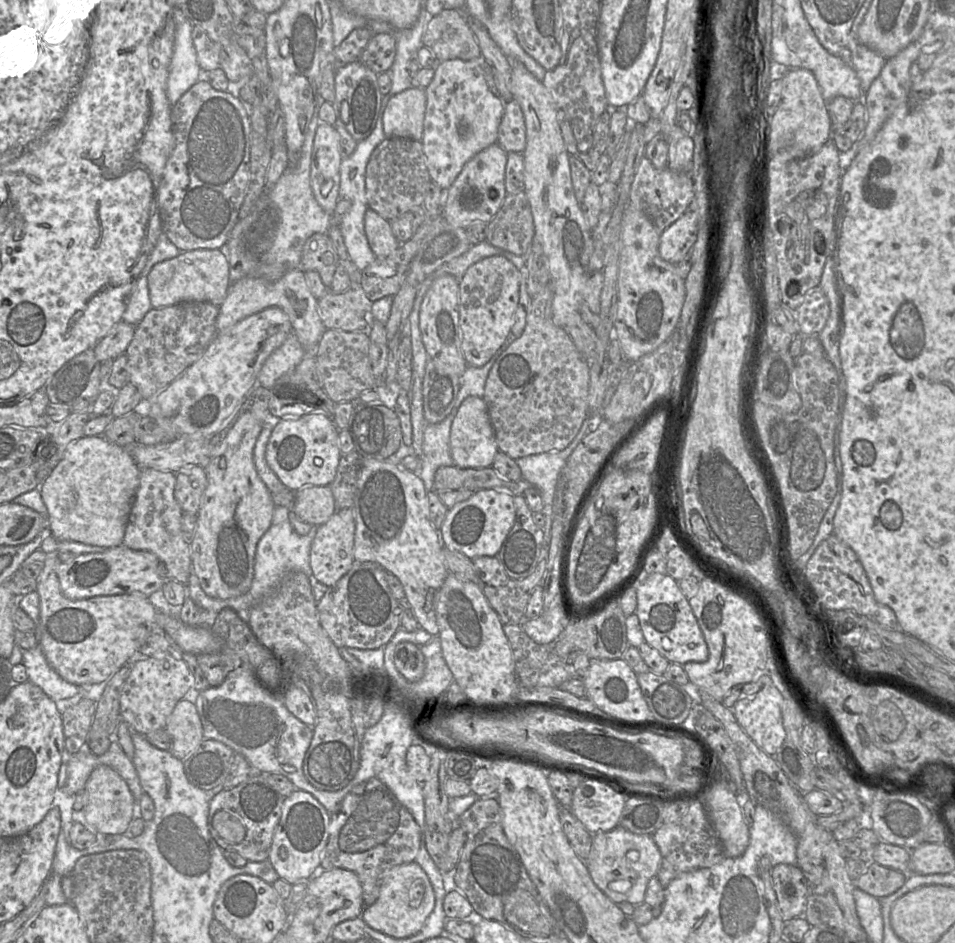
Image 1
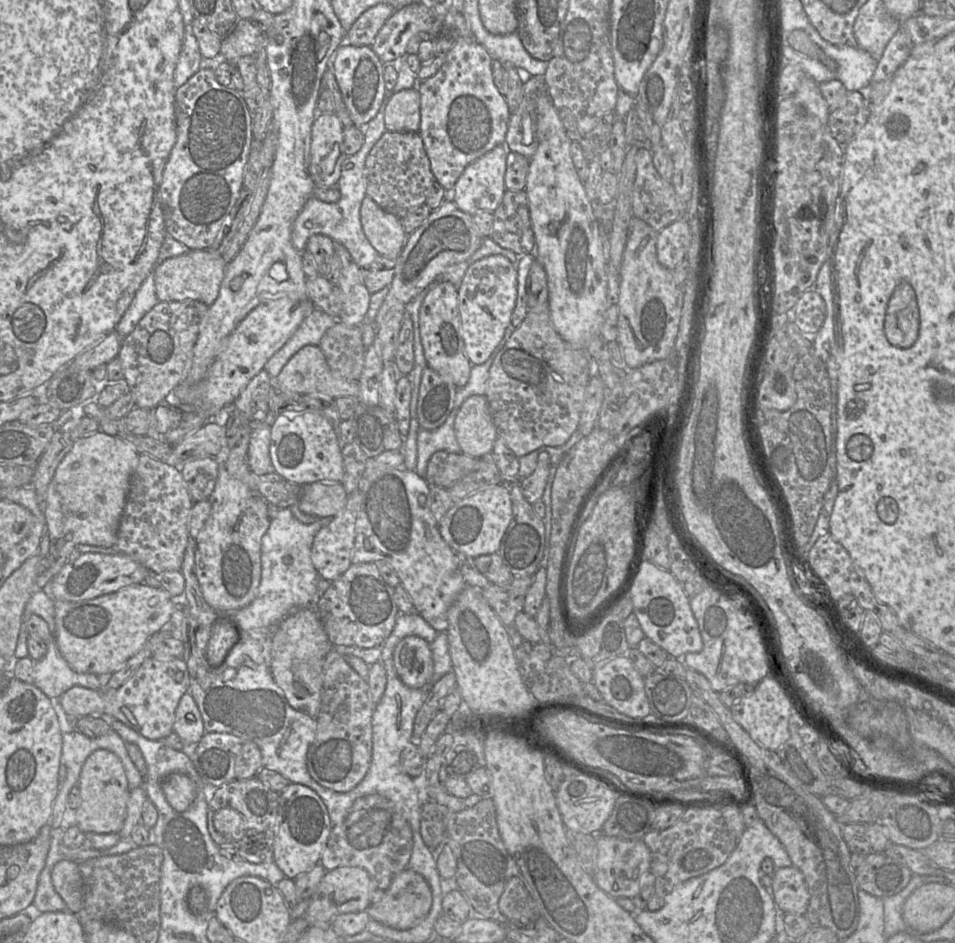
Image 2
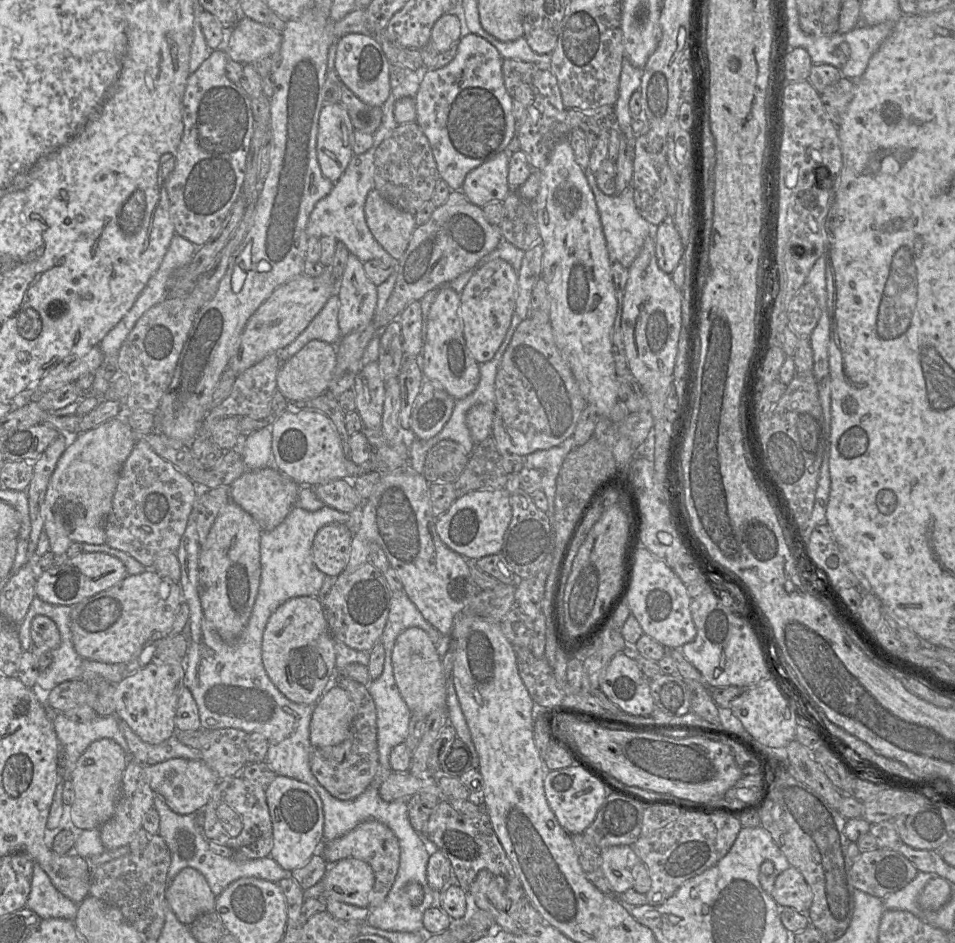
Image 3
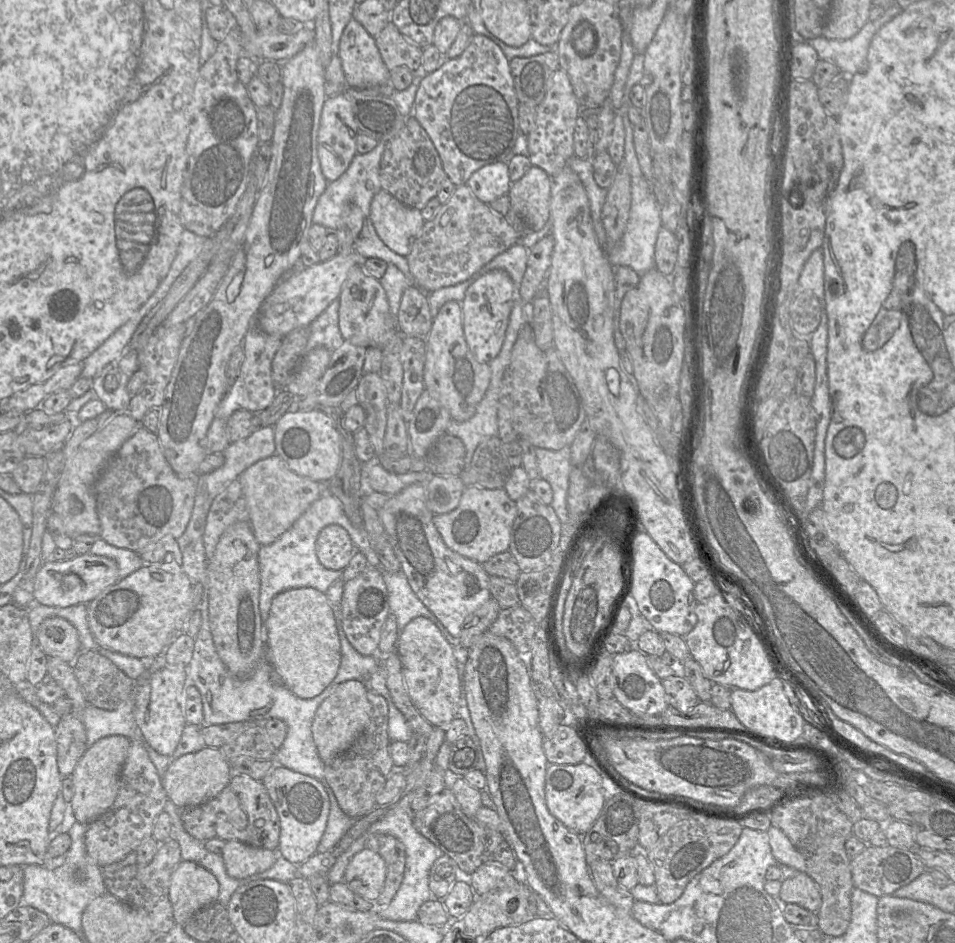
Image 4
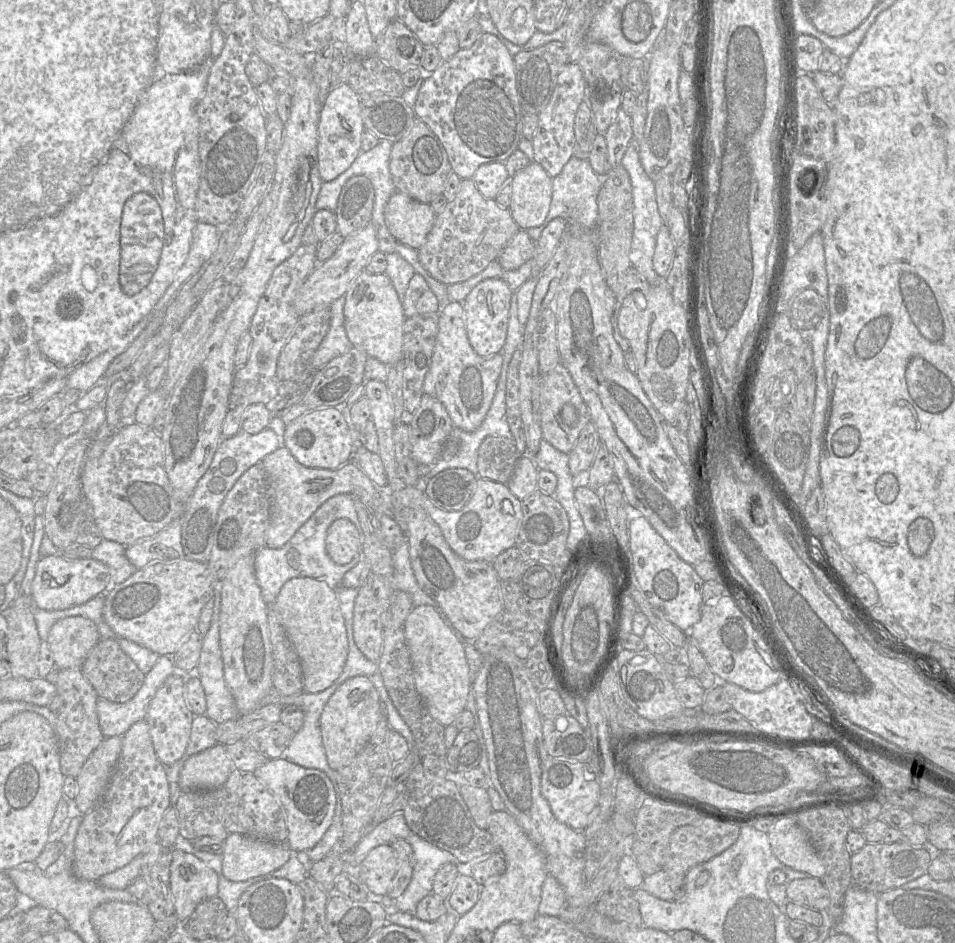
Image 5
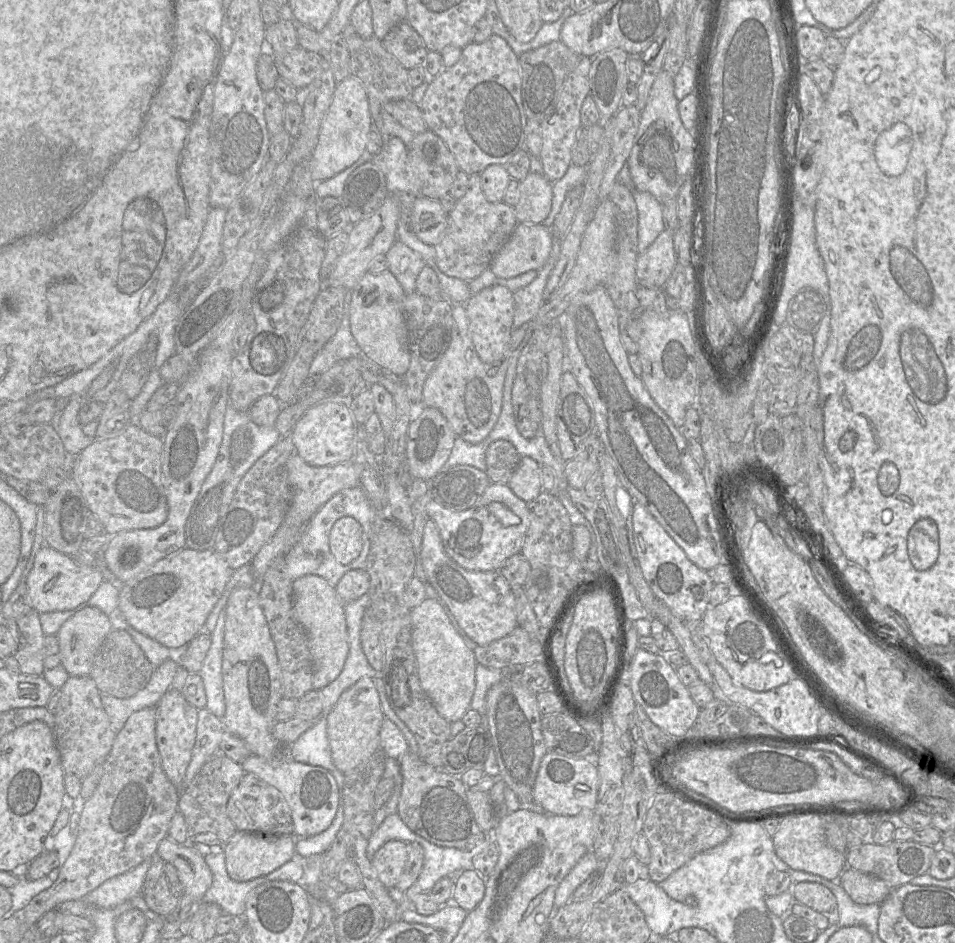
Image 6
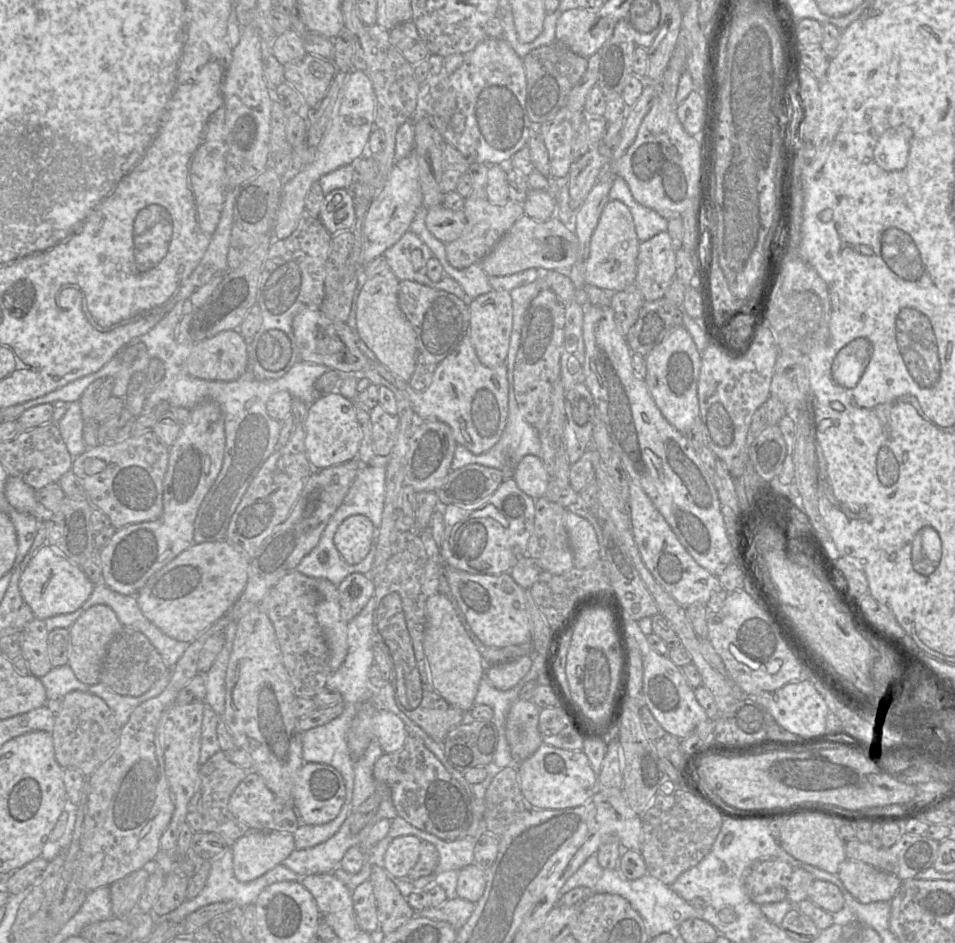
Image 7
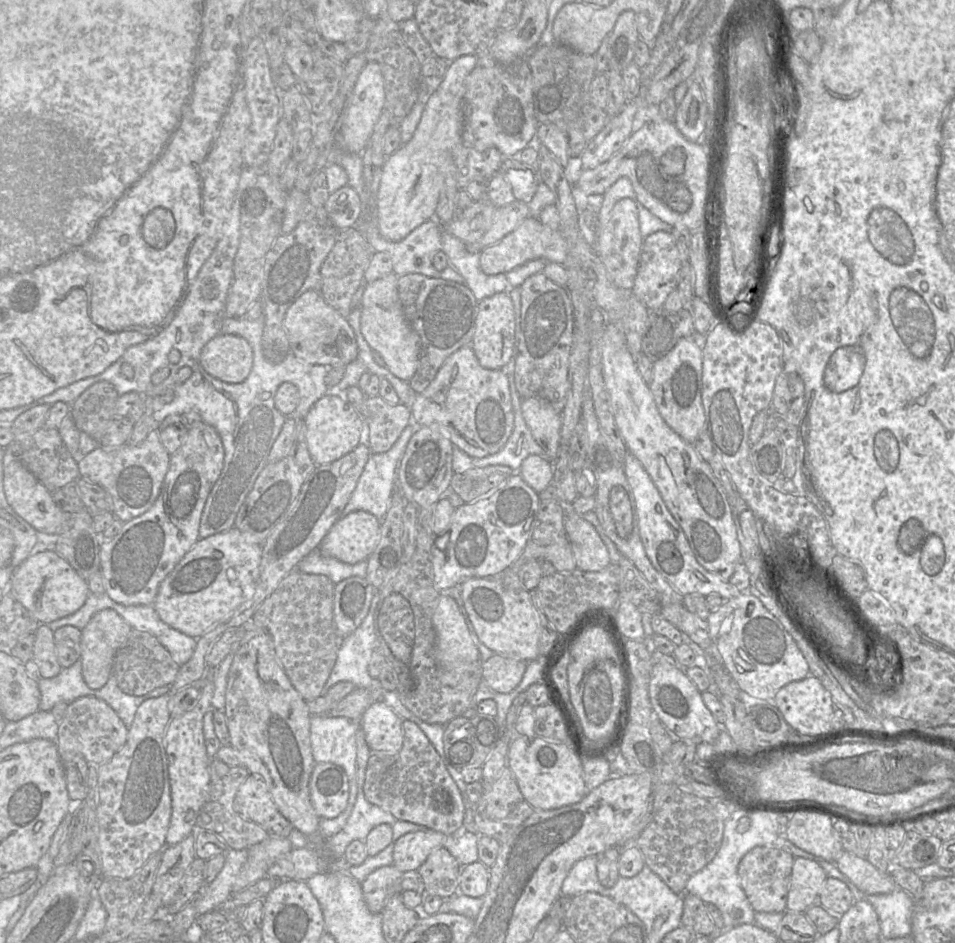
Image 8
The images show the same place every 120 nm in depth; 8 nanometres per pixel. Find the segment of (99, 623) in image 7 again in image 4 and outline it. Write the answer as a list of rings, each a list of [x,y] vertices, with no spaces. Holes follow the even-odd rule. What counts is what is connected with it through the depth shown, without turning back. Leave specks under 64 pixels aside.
[[[50,617],[41,623],[38,642],[48,657],[56,657],[66,663],[73,663],[82,651],[77,629],[61,617]]]

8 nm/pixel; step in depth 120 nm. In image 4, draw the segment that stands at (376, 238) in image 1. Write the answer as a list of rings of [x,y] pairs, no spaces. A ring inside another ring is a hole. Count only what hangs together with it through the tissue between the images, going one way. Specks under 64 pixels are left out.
[[[385,190],[374,195],[369,216],[384,244],[404,257],[425,223],[420,210],[406,206]]]

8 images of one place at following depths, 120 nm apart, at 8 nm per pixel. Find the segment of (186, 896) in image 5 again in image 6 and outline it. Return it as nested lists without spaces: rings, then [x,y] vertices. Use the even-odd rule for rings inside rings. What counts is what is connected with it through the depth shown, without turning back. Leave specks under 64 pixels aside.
[[[165,837],[158,845],[156,857],[172,864],[176,868],[183,885],[183,895],[190,896],[194,902],[202,901],[213,880],[211,869],[205,862],[204,856],[190,844],[178,844],[169,837]]]

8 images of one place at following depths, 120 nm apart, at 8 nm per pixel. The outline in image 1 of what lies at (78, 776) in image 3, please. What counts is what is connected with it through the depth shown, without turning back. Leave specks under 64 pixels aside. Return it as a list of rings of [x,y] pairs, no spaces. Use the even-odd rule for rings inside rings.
[[[107,765],[97,766],[85,784],[86,803],[81,810],[85,824],[105,835],[121,835],[133,820],[135,798],[125,780]]]

